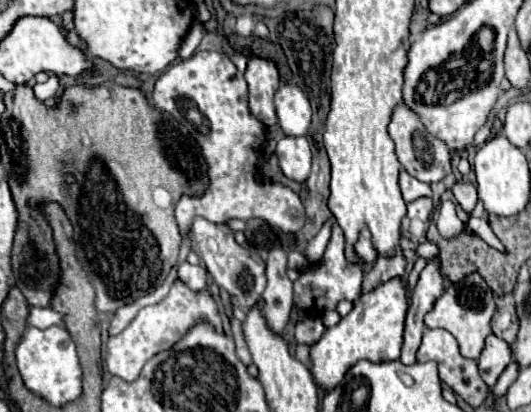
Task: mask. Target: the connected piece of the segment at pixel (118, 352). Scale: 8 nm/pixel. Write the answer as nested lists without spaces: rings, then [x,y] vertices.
[[[176,279],[170,293],[160,303],[142,307],[138,311],[138,315],[134,317],[134,321],[122,333],[112,335],[108,339],[108,347],[106,347],[108,371],[116,377],[122,375],[120,379],[124,379],[124,381],[134,381],[150,357],[154,357],[160,351],[168,351],[174,343],[178,343],[198,323],[210,323],[218,333],[224,333],[218,305],[212,299],[210,291],[208,289],[192,291],[186,283]]]

